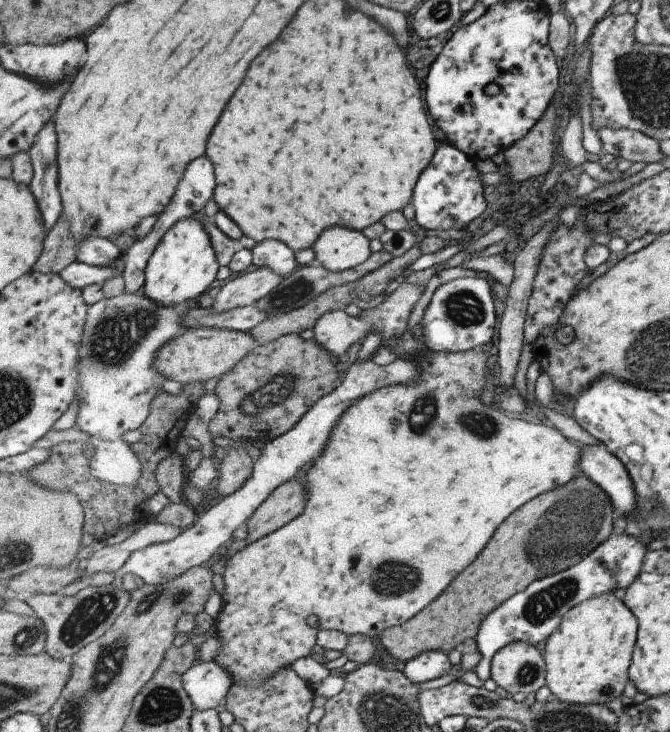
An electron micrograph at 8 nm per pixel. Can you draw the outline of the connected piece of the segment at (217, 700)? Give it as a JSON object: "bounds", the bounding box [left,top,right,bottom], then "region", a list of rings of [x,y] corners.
{"bounds":[184,661,232,712],"region":[[[198,661],[184,674],[185,690],[199,712],[224,704],[232,685],[228,669],[215,661]]]}

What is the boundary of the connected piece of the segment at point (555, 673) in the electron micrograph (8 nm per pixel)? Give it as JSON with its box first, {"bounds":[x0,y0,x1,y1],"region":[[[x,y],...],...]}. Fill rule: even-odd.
{"bounds":[544,594,639,704],"region":[[[613,594],[585,600],[568,612],[557,632],[549,636],[544,646],[544,656],[548,664],[546,686],[556,698],[569,704],[611,704],[613,700],[623,698],[623,692],[629,684],[629,666],[639,632],[639,622],[635,614],[623,602],[625,600],[619,600]]]}

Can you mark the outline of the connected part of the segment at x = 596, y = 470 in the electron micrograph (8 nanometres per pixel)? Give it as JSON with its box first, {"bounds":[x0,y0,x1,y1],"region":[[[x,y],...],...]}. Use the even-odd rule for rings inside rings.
{"bounds":[580,445,637,516],"region":[[[603,445],[582,448],[580,469],[613,498],[618,516],[631,516],[637,508],[637,492],[627,468]]]}

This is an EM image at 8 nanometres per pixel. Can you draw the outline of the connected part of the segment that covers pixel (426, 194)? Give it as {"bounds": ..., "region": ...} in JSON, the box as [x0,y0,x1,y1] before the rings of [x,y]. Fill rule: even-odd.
{"bounds":[413,142,489,230],"region":[[[449,142],[440,143],[432,163],[424,170],[413,194],[416,222],[425,230],[461,230],[472,226],[475,218],[488,211],[489,205],[483,196],[481,173],[462,150]]]}

